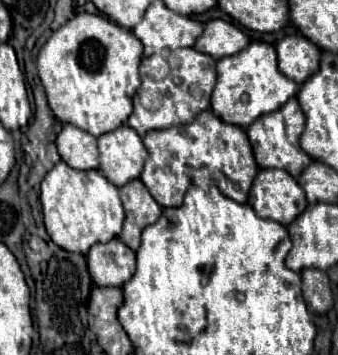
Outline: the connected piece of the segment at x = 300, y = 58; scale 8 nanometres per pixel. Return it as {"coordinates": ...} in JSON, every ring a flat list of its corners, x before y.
{"coordinates":[[300,34,282,38,276,44,276,54,280,72,296,80,298,84,308,80,318,70,320,48]]}

